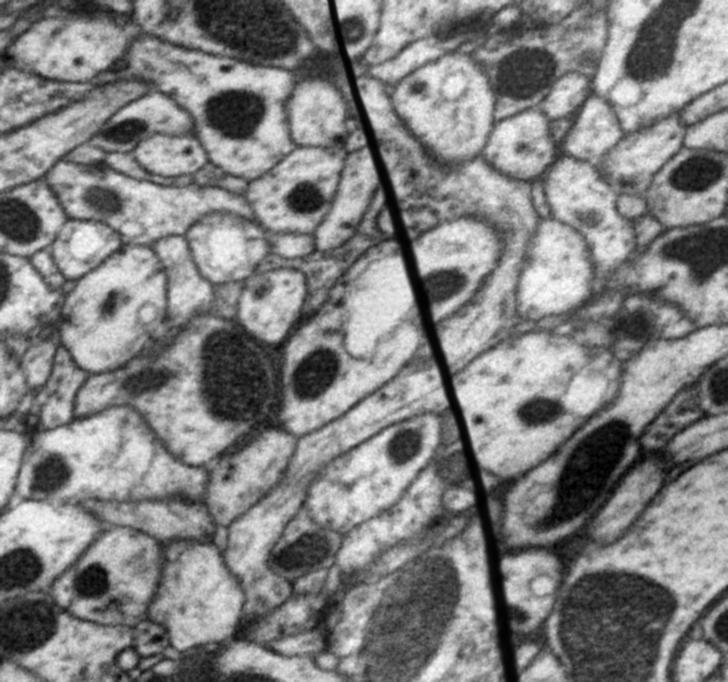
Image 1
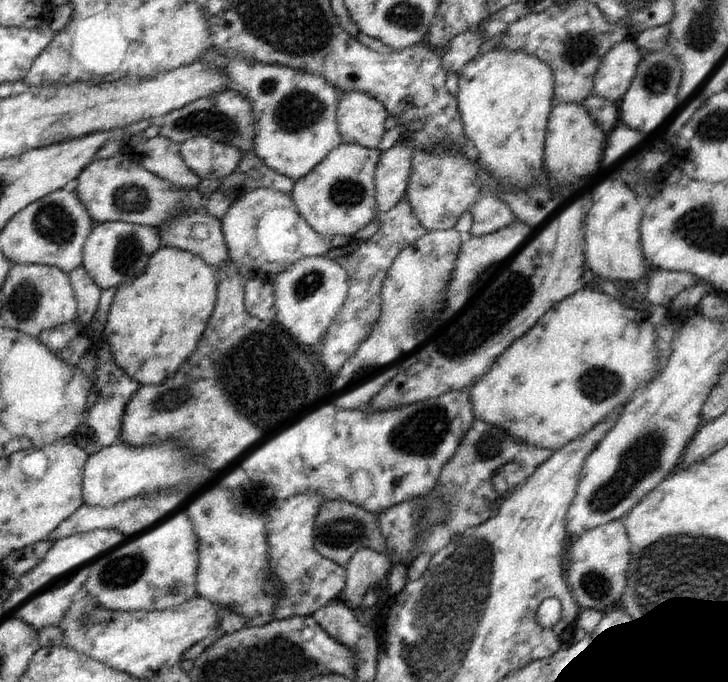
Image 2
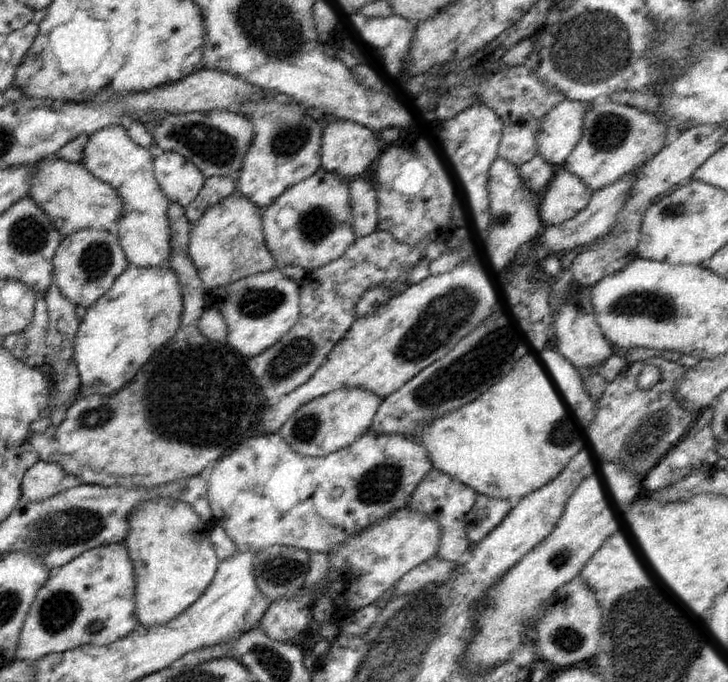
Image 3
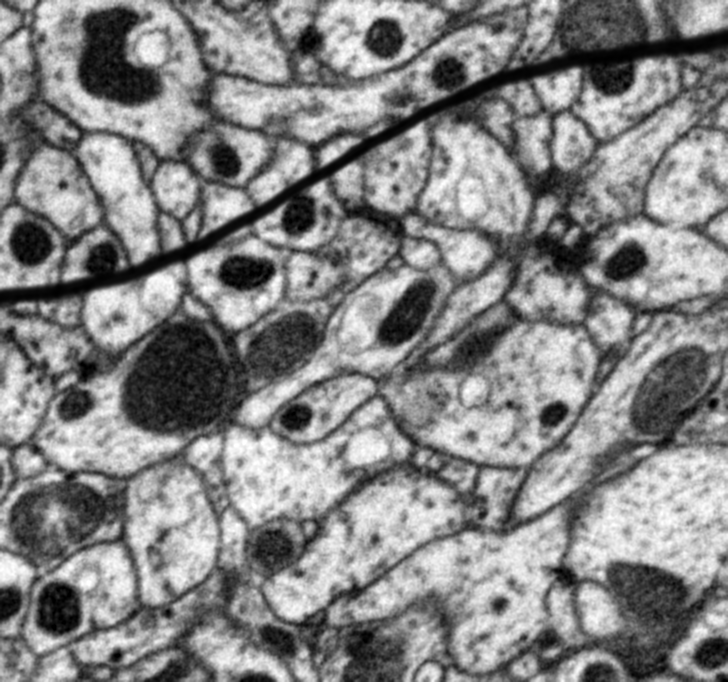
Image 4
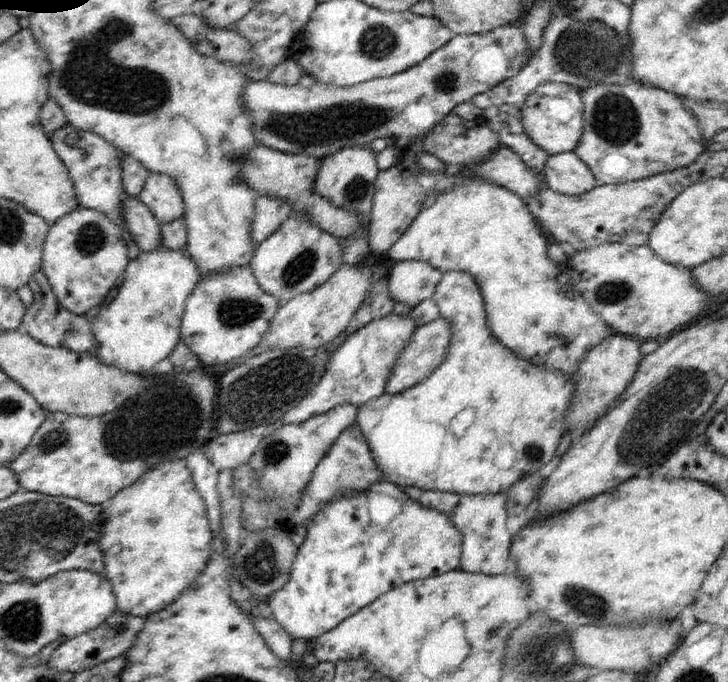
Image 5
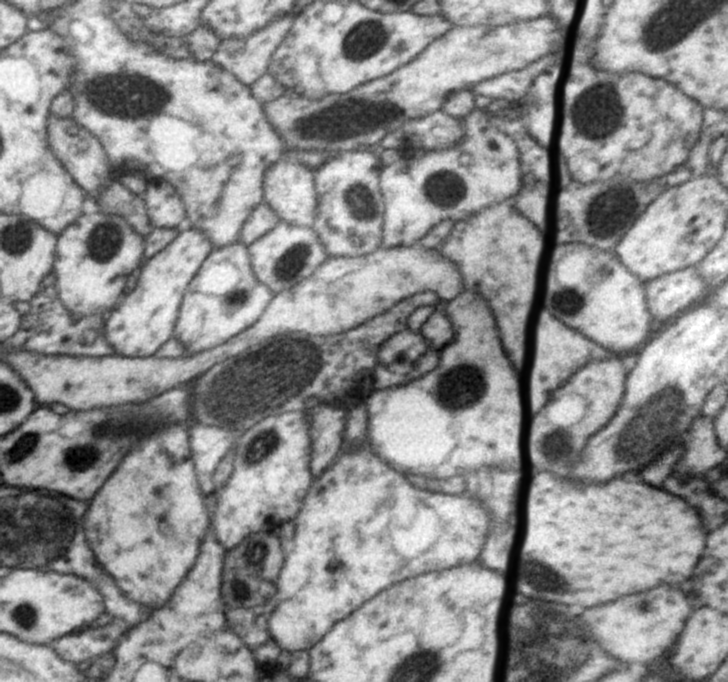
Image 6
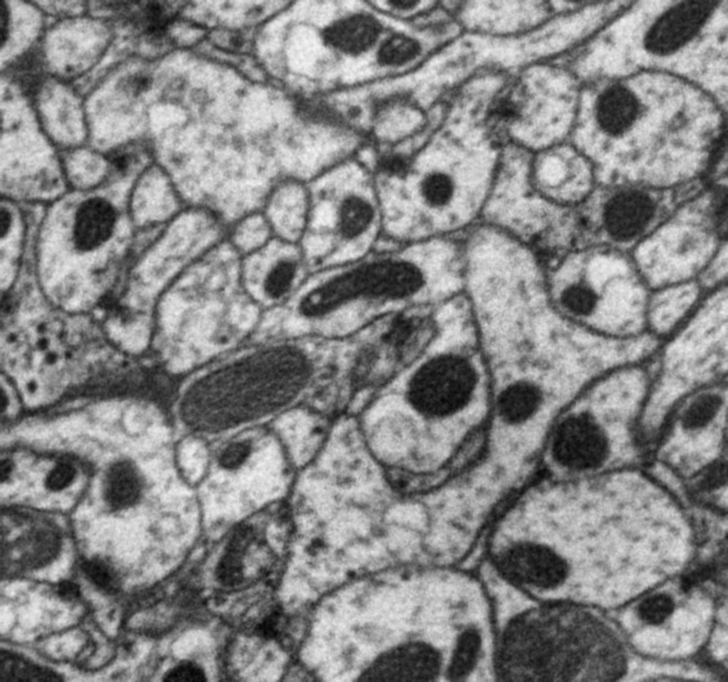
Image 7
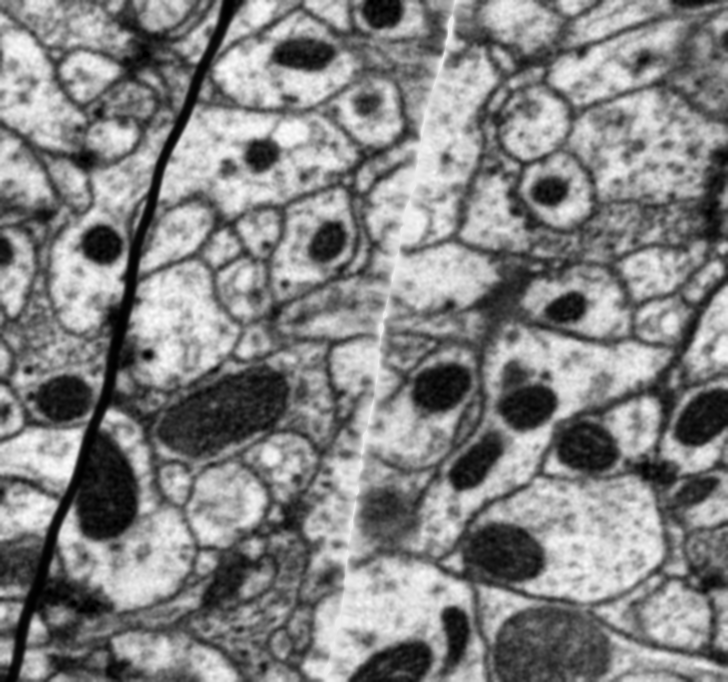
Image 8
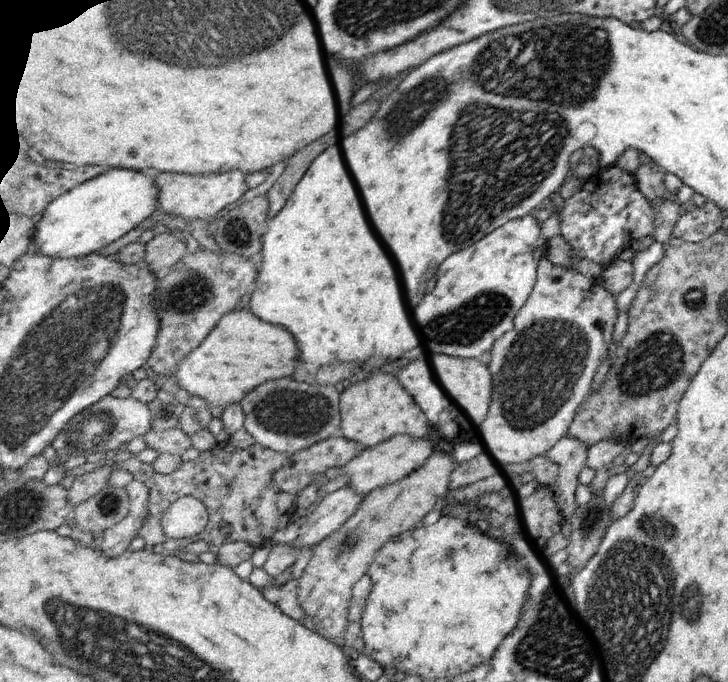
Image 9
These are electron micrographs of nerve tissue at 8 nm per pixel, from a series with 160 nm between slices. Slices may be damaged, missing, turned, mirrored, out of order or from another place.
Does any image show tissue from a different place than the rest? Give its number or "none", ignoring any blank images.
9

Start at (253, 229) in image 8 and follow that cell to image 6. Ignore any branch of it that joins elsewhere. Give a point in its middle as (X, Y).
(289, 187)

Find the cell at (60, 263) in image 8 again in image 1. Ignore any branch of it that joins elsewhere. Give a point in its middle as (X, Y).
(84, 243)

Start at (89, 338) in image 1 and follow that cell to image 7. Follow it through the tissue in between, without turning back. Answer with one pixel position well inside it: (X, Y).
(131, 323)

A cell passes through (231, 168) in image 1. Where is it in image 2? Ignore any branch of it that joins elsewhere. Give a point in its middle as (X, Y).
(296, 121)

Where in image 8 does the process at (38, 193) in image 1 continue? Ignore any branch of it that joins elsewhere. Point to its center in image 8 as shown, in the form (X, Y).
(3, 261)

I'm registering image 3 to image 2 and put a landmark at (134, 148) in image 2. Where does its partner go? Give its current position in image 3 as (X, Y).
(109, 159)

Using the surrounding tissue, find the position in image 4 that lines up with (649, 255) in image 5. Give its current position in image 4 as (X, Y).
(644, 221)

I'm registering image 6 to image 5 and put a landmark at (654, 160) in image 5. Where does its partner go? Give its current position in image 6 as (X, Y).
(635, 154)

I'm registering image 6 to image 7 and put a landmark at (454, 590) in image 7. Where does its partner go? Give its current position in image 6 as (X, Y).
(464, 589)

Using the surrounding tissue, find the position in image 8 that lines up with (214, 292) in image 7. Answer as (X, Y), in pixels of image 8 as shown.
(193, 302)

